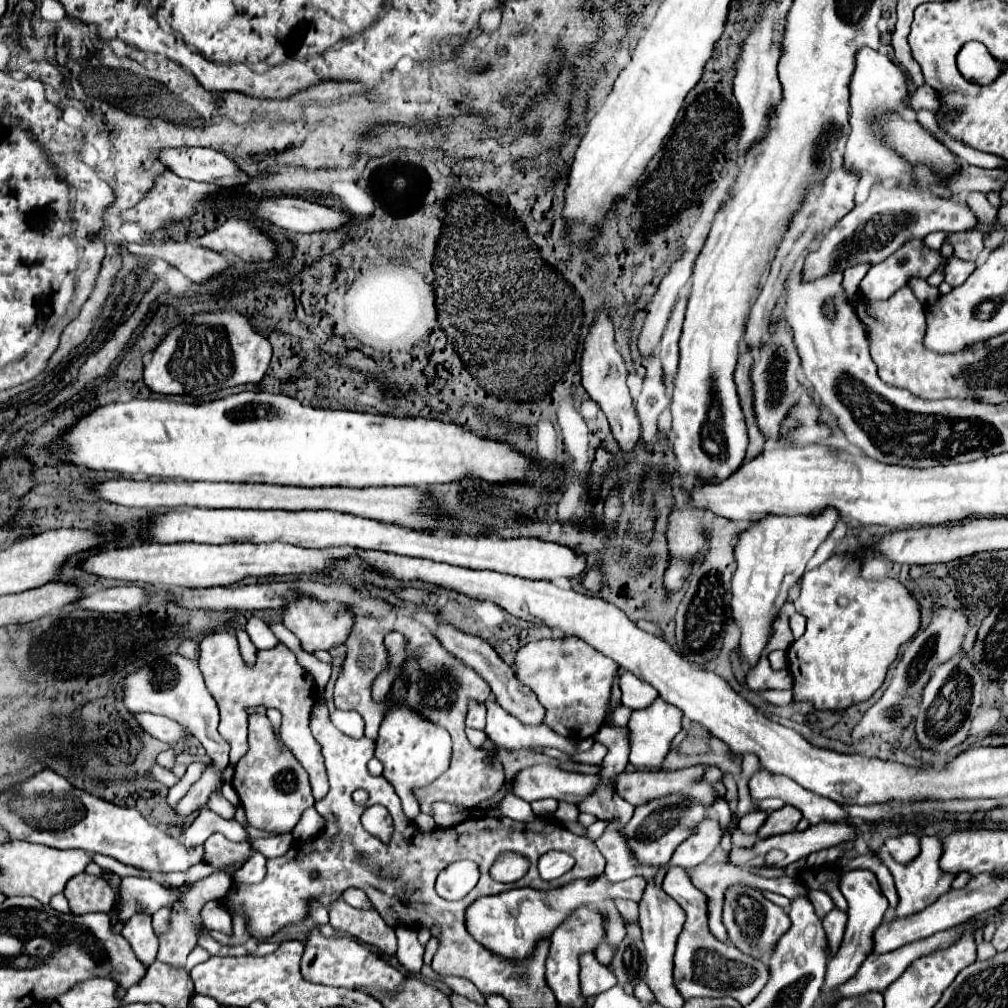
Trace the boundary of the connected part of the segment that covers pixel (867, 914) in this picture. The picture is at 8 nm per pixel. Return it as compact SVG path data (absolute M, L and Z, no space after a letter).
M856 869L856 871L848 871L846 875L842 875L840 891L848 901L848 923L846 923L842 945L840 945L836 957L828 961L826 981L824 981L824 987L822 987L824 991L834 991L838 985L848 981L858 971L860 963L872 951L872 933L882 923L882 917L888 909L888 901L880 891L880 885L878 885L874 873L870 873L866 869Z

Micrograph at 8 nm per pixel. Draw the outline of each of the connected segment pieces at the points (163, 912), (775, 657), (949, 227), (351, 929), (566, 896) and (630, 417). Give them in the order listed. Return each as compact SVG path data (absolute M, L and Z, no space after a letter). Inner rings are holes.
M160 909L152 915L152 925L156 933L162 933L168 929L168 915L170 915L170 909Z
M776 650L768 656L770 664L774 670L780 670L787 666L788 657L785 650Z
M874 183L870 195L864 203L854 207L846 217L842 217L836 227L832 227L822 241L810 251L804 259L804 277L806 281L826 275L828 271L844 271L848 265L870 263L876 265L888 255L898 251L906 241L922 239L928 233L944 231L972 231L978 227L976 215L968 209L966 203L956 201L954 197L938 197L934 193L922 191L918 187L906 189L902 185L886 187L884 183Z
M340 899L334 901L334 905L328 905L328 913L330 925L334 929L344 931L358 941L374 945L388 955L396 953L394 929L382 921L382 915L376 909L354 909Z
M596 877L594 881L590 879L578 879L572 881L570 885L562 885L556 889L548 891L538 891L530 887L520 887L512 891L502 891L490 897L478 897L478 901L470 903L466 909L466 929L478 941L482 947L486 947L490 953L522 963L532 953L536 951L540 941L546 941L552 937L554 929L574 913L574 909L582 905L594 905L598 907L606 899L630 899L630 901L640 901L642 893L646 887L646 879L642 877L632 877L626 881L610 883L606 877Z
M598 309L598 317L594 317L594 325L590 325L590 333L584 339L584 351L582 351L582 361L580 361L580 373L582 373L582 387L588 391L588 395L600 405L602 413L608 417L610 429L620 443L622 449L632 451L634 445L638 443L640 437L640 423L636 417L634 401L628 393L626 385L626 363L616 347L614 341L614 325L606 309Z

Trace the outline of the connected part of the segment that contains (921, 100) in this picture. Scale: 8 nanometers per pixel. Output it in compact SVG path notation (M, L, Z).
M922 85L916 89L914 95L910 95L908 99L908 105L918 111L918 109L930 109L930 111L936 111L940 107L940 101L938 101L938 93L928 87L928 85Z

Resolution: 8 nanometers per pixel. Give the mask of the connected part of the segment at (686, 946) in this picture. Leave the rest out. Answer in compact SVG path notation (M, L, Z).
M666 867L666 877L662 881L662 889L674 897L674 901L680 903L680 907L686 911L686 923L678 937L674 954L673 975L676 979L676 987L682 997L734 997L742 1005L748 1005L754 1001L754 997L764 989L766 981L770 979L770 969L760 959L754 959L734 945L728 945L718 941L710 931L706 923L706 897L702 891L698 891L686 871L682 867Z

